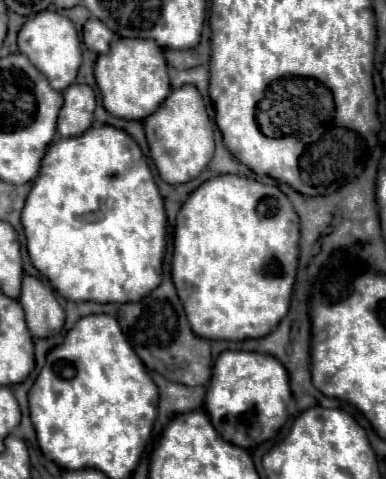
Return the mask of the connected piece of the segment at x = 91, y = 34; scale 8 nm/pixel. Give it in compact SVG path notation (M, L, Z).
M90 19L86 25L84 25L84 31L82 31L82 37L84 37L84 45L94 51L96 55L102 55L102 53L108 53L108 47L114 39L114 33L104 25L100 23L100 19Z

